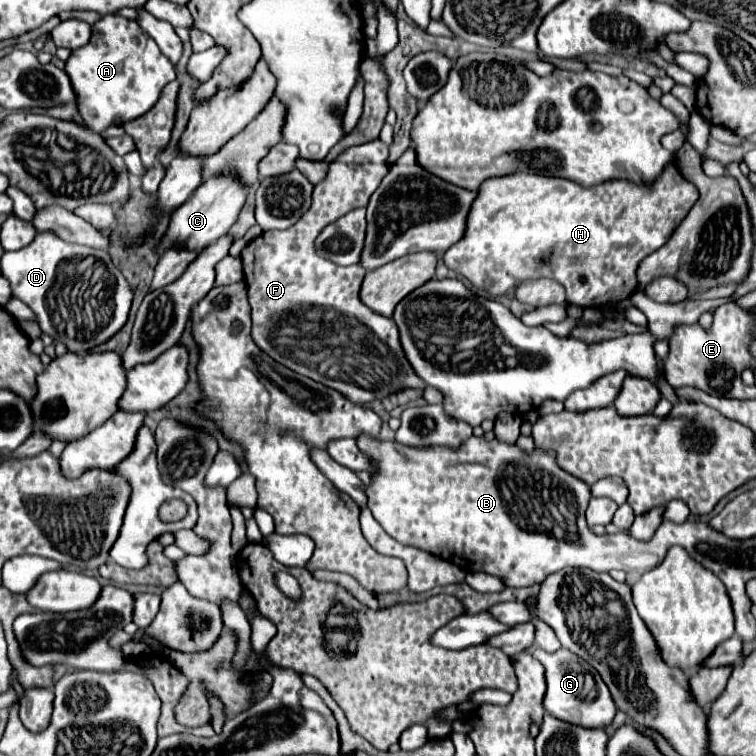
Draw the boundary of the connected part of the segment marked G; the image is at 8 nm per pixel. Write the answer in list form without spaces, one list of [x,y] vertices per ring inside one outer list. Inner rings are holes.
[[[560,649],[554,653],[554,663],[542,663],[542,665],[546,669],[546,683],[548,683],[548,691],[544,697],[546,713],[582,727],[608,727],[612,723],[616,715],[616,705],[612,701],[612,695],[606,683],[602,681],[600,673],[592,669],[584,659],[576,657],[568,649]]]

